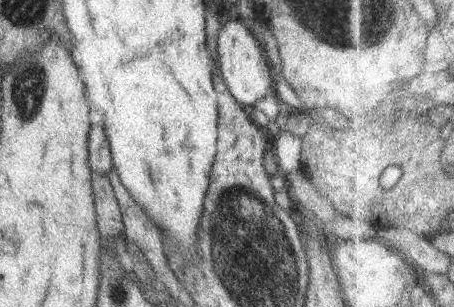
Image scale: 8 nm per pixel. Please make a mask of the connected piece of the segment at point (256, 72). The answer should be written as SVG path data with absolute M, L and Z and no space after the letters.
M227 21L219 29L217 53L221 78L236 102L250 109L256 101L272 94L274 76L266 51L262 41L253 36L253 31L249 31L241 21Z

